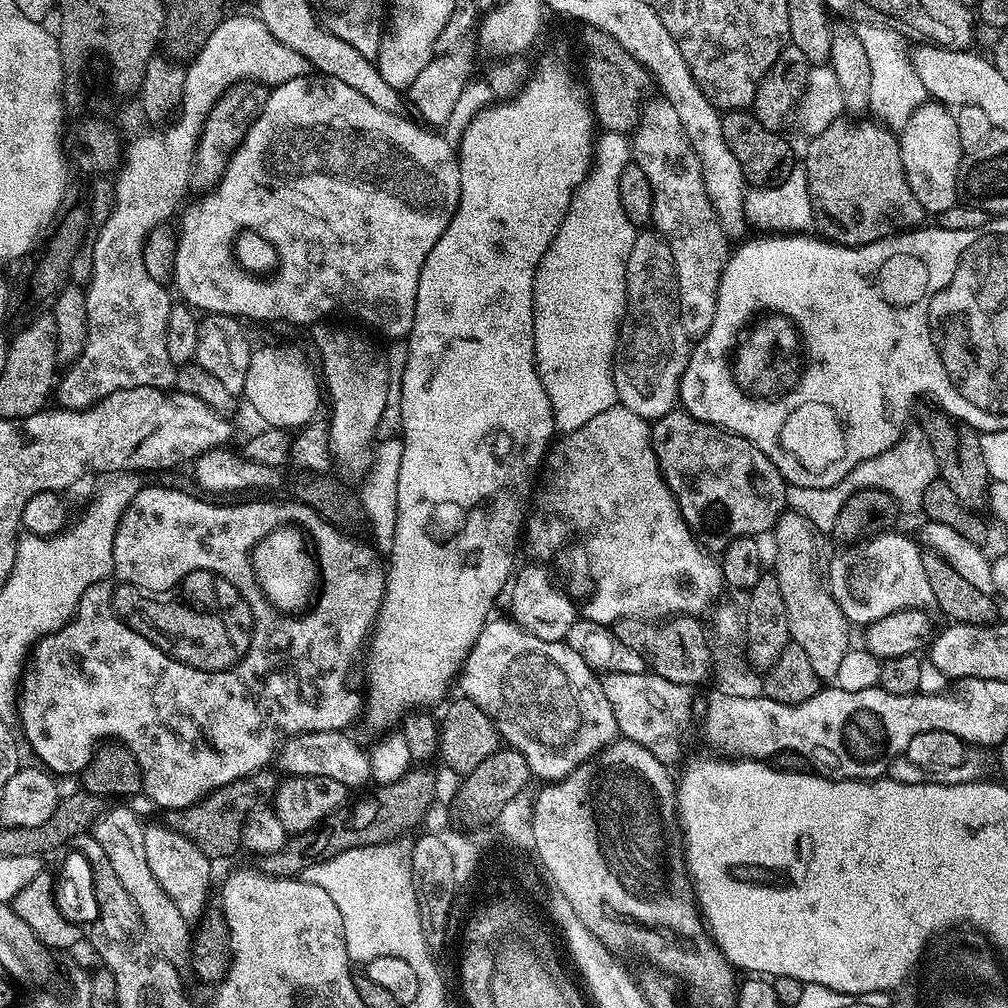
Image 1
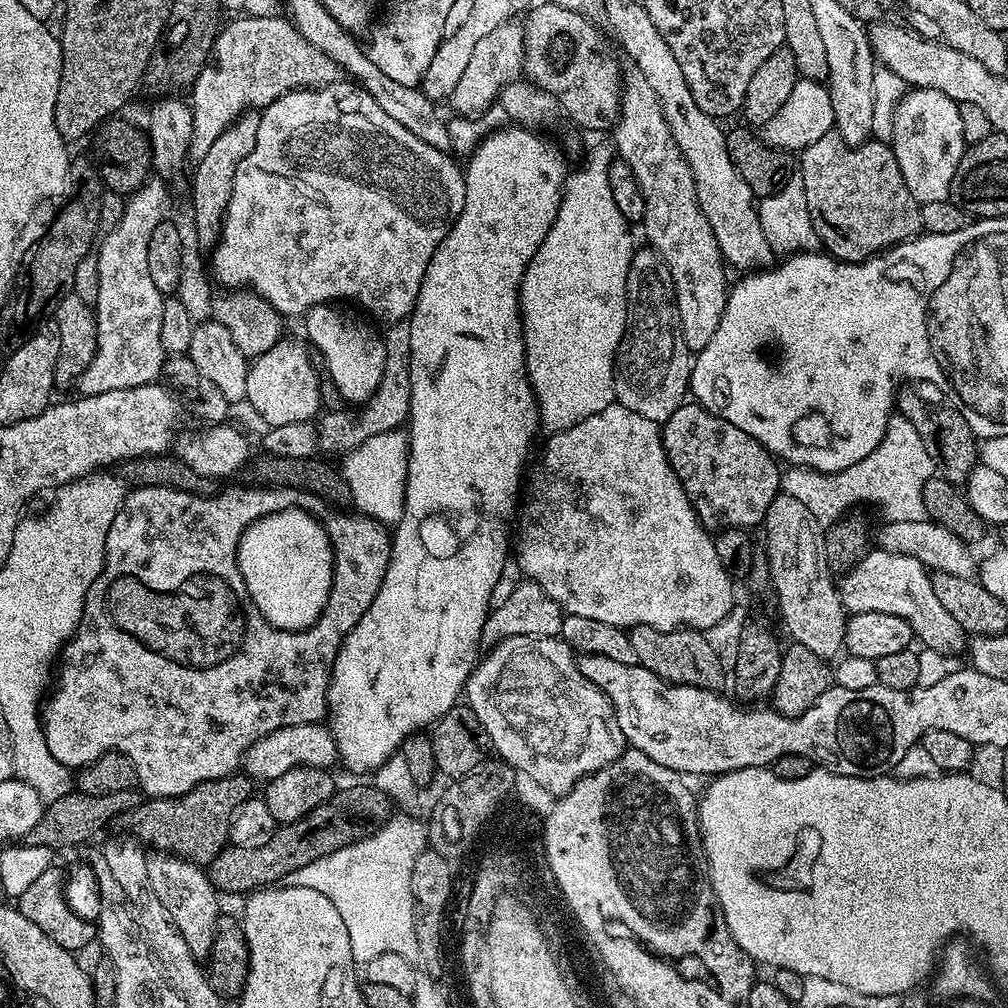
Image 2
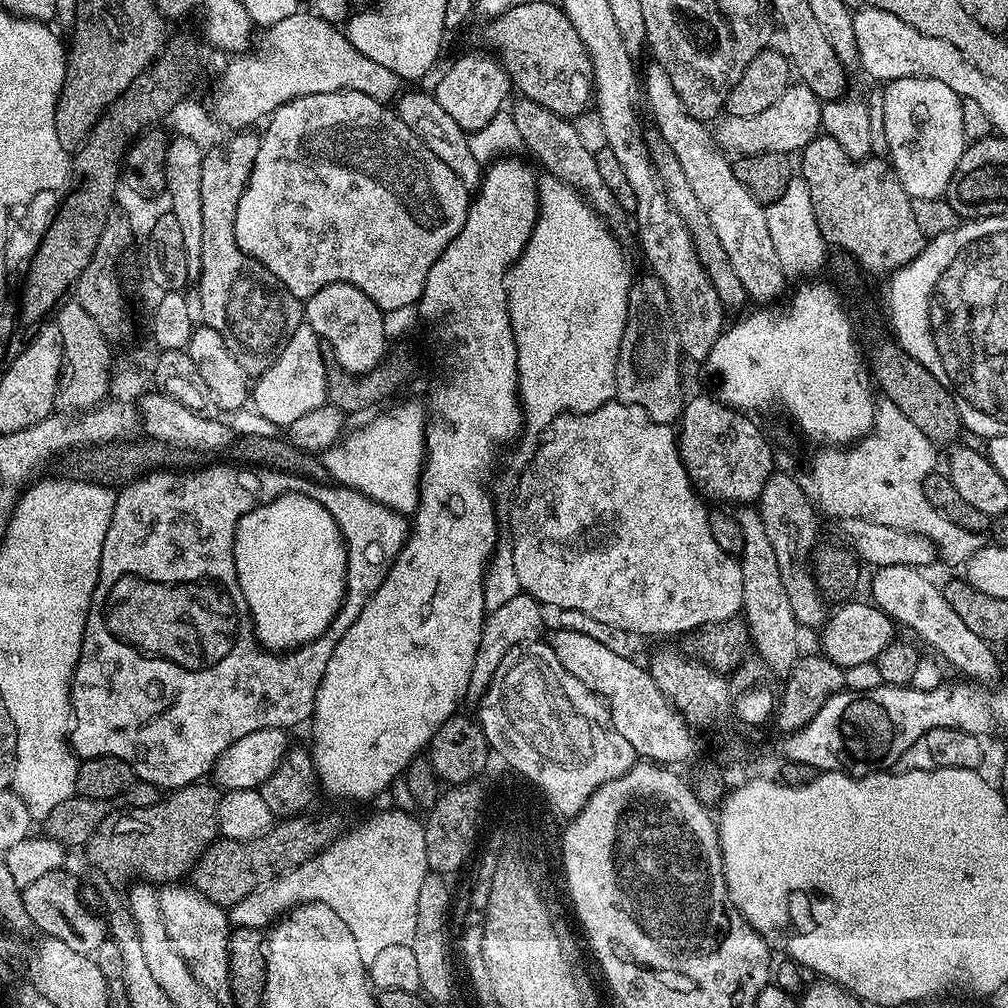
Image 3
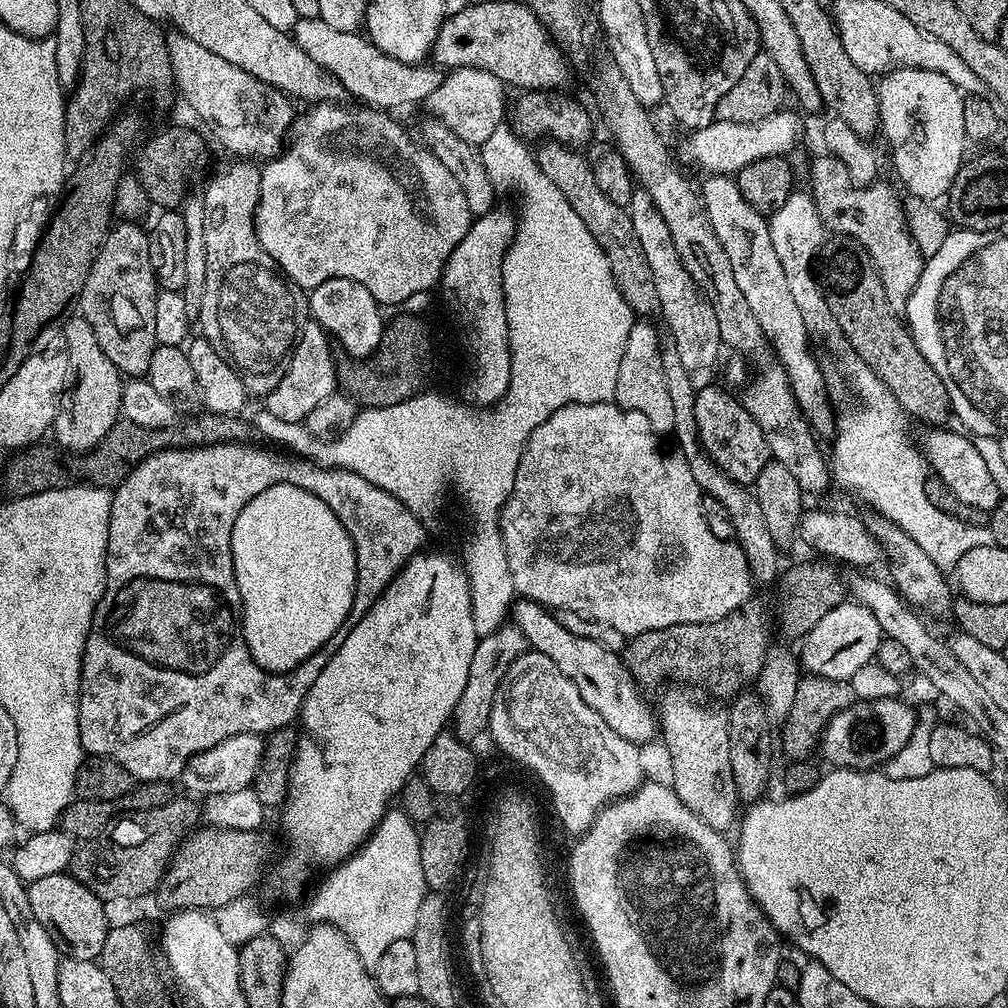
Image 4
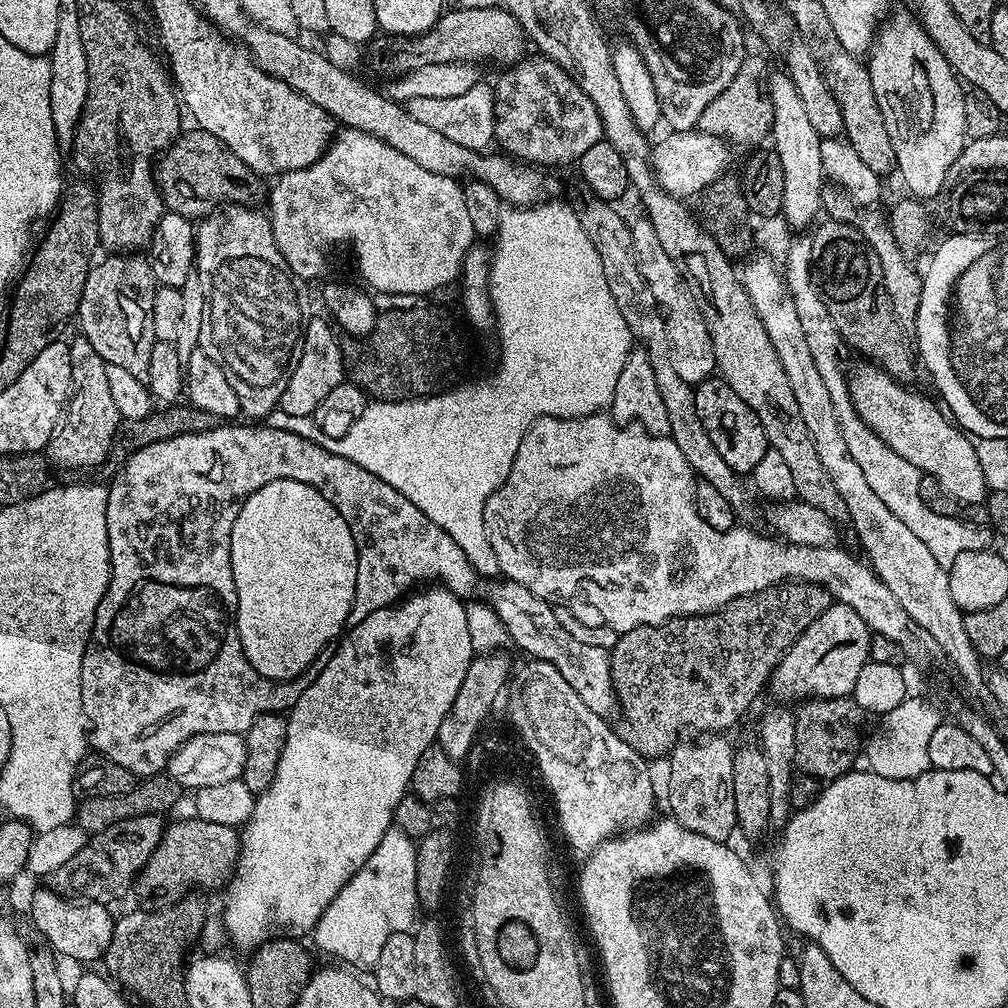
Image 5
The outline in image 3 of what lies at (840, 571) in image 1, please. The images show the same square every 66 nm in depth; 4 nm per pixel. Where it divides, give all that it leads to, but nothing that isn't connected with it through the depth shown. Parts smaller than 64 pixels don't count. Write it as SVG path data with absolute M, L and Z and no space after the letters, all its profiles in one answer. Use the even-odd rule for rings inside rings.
M909 564L877 568L871 573L872 596L871 603L881 608L892 617L897 625L910 628L917 632L946 663L960 672L965 672L967 679L972 682L996 682L1000 676L1000 664L992 657L993 645L989 641L978 638L954 614L950 602L946 602L943 591L935 588L924 577L925 573Z

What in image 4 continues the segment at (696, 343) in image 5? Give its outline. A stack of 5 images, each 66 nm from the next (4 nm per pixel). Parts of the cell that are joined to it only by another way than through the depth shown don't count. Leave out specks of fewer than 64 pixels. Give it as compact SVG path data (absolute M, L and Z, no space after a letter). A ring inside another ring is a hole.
M642 190L633 191L632 201L628 203L626 211L634 222L634 234L638 238L638 246L642 246L646 266L650 266L650 274L658 290L658 312L659 315L664 315L664 320L668 323L668 332L672 335L670 344L678 354L678 362L682 362L682 366L690 374L714 367L716 359L722 353L718 318L714 318L710 302L700 292L700 287L696 285L686 266L682 266L674 250L674 238L670 238L670 229L663 221L662 214L658 214L658 208L654 206L650 194Z

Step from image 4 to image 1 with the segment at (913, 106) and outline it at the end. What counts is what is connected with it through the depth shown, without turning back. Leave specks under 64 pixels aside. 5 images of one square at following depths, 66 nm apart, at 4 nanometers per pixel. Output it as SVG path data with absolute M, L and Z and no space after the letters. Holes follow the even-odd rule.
M926 102L910 114L910 122L906 122L898 139L906 182L910 182L910 190L914 190L914 198L922 202L925 213L939 214L953 208L958 202L956 183L962 159L953 113L939 102Z

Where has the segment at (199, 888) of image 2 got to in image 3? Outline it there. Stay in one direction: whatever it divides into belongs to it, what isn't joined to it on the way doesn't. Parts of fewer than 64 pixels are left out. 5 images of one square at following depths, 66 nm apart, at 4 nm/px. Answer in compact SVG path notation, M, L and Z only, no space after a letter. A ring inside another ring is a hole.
M168 882L159 889L160 913L162 922L166 922L166 934L170 934L170 942L174 942L174 950L182 954L186 966L206 986L208 993L217 998L224 998L229 995L228 987L228 938L230 935L230 916L225 909L218 907L210 898L206 898L194 886L182 884L184 882Z

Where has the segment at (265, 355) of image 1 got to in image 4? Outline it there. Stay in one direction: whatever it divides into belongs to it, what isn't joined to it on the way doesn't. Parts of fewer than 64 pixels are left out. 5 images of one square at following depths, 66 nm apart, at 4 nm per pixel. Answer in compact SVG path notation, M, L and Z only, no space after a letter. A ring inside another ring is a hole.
M311 318L305 319L282 378L266 397L266 407L270 414L282 418L282 422L301 423L310 414L310 410L318 406L318 402L325 400L331 392L337 391L336 360L334 355L332 356L331 347L333 348L333 345L324 327Z

